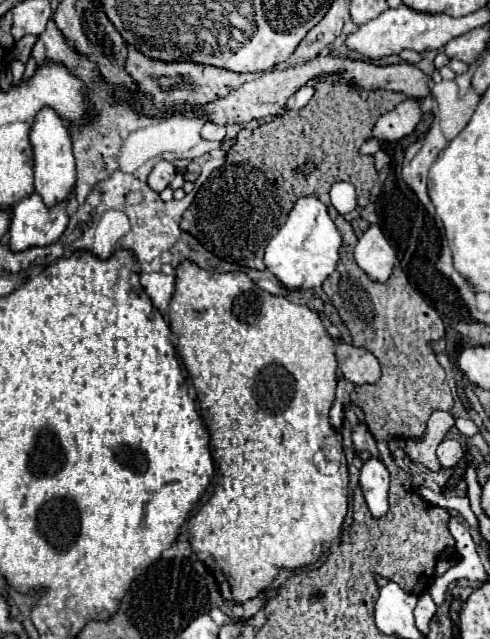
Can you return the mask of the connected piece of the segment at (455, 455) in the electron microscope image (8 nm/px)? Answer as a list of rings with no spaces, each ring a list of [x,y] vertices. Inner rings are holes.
[[[445,438],[437,446],[437,458],[439,458],[439,462],[441,462],[443,468],[453,468],[463,458],[463,446],[457,440]]]

